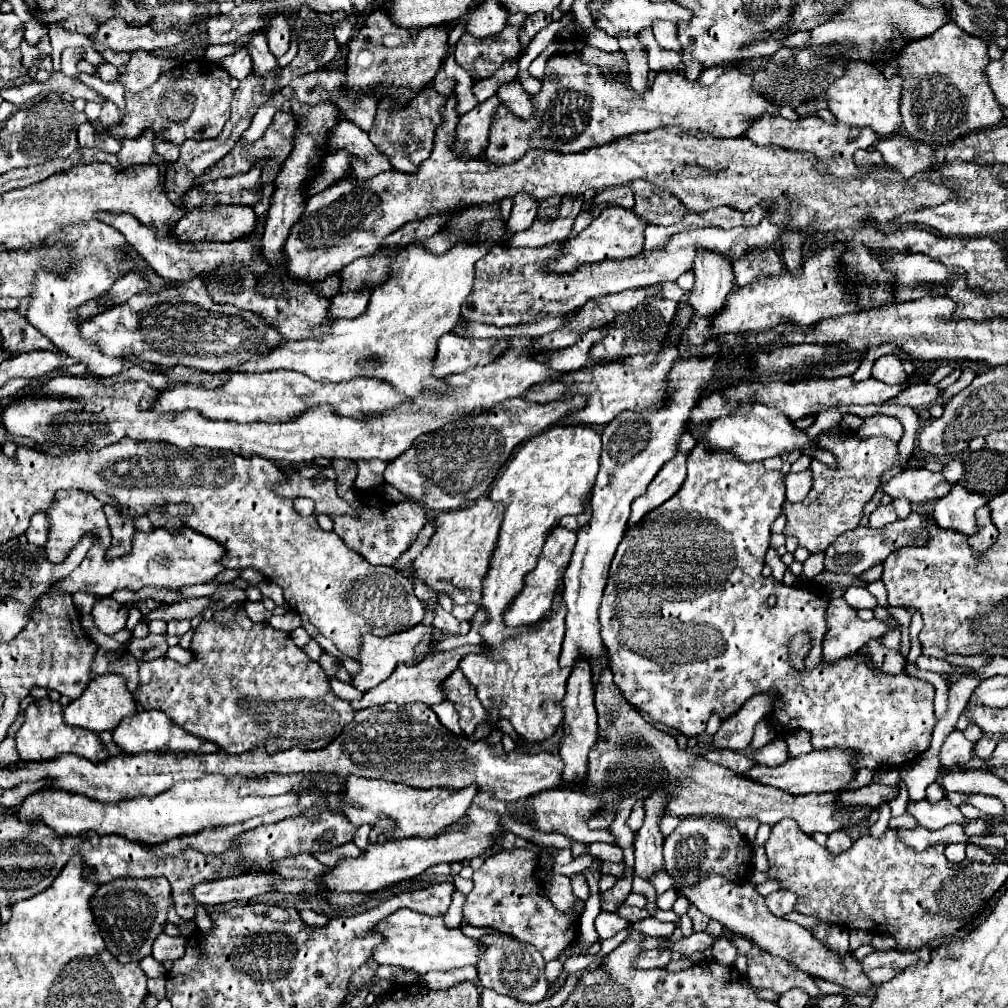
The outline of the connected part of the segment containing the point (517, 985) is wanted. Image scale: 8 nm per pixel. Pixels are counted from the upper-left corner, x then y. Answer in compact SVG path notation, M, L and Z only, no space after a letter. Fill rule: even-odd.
M492 933L486 935L484 939L480 939L484 945L488 945L488 949L480 955L480 961L476 965L478 973L480 973L480 985L494 989L496 993L526 1001L526 1003L538 1003L546 997L548 993L548 979L546 979L546 971L544 971L544 959L542 955L536 951L536 947L512 939L510 935L502 935L502 933Z

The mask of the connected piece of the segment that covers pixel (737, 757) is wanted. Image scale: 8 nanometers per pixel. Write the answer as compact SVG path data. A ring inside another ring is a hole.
M724 749L724 751L708 751L708 753L704 753L704 757L708 761L714 761L714 763L718 763L722 767L732 769L732 771L736 771L740 775L754 767L754 761L748 755L740 753L740 751L728 751L728 749Z

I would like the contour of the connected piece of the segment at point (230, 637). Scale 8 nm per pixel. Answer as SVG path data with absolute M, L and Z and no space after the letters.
M240 611L236 615L236 619L222 627L218 625L216 621L202 621L200 627L196 629L194 637L192 637L192 653L194 653L194 659L188 663L188 665L180 665L168 657L160 657L160 659L154 659L154 661L146 661L146 663L140 663L140 687L134 691L134 699L140 701L144 705L144 709L158 709L162 713L166 713L176 725L180 725L184 731L200 737L200 739L208 739L212 743L216 743L222 751L226 753L244 753L244 751L252 751L256 747L264 747L268 753L278 753L278 751L286 751L286 749L292 749L292 747L300 747L300 749L324 749L328 743L334 741L336 735L342 733L342 729L352 721L354 717L354 709L350 707L348 701L342 701L340 697L334 695L334 691L330 689L330 683L328 683L328 675L324 673L324 669L320 667L318 661L312 661L300 647L296 647L296 643L292 641L292 637L284 631L276 631L274 627L270 625L262 625L262 623L252 623L248 619L248 615L244 611Z

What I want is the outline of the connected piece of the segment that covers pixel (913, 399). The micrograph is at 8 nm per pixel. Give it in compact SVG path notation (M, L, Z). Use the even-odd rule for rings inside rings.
M918 383L918 385L910 385L904 389L904 393L900 393L898 397L894 397L892 401L898 405L910 405L910 407L926 407L930 405L936 395L940 393L938 385L932 383Z

